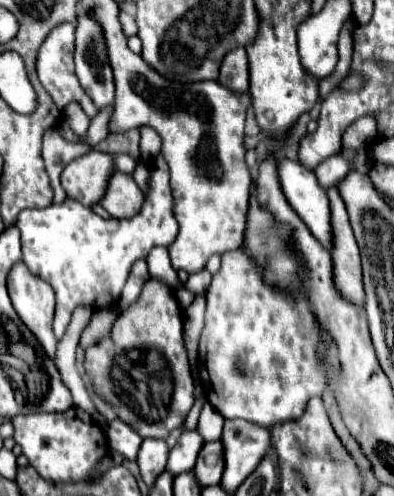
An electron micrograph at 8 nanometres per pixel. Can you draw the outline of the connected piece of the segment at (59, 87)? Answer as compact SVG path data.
M62 22L58 24L50 36L46 36L46 40L42 42L40 50L38 50L38 58L36 58L36 70L38 70L38 78L42 82L42 86L46 88L46 92L52 96L52 100L56 102L56 106L62 110L62 106L70 104L70 102L80 102L80 106L84 108L84 112L94 118L98 114L96 104L92 102L92 98L84 92L84 88L78 82L78 76L74 72L74 58L72 58L72 50L74 50L74 24L72 22Z

